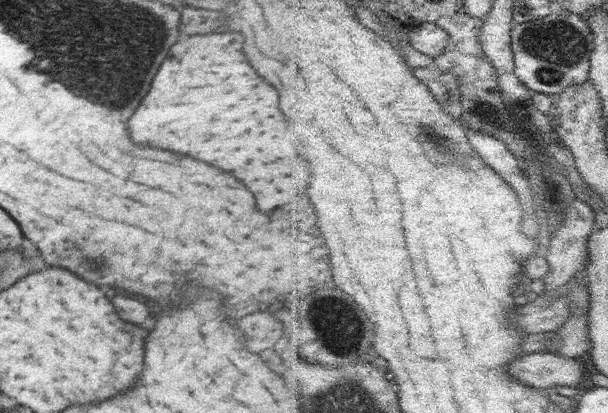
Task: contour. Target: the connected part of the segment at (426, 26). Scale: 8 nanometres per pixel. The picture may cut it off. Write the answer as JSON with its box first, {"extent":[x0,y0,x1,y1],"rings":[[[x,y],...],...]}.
{"extent":[411,21,450,59],"rings":[[[426,21],[411,27],[411,44],[413,47],[431,57],[438,59],[449,46],[450,34],[444,27]]]}

